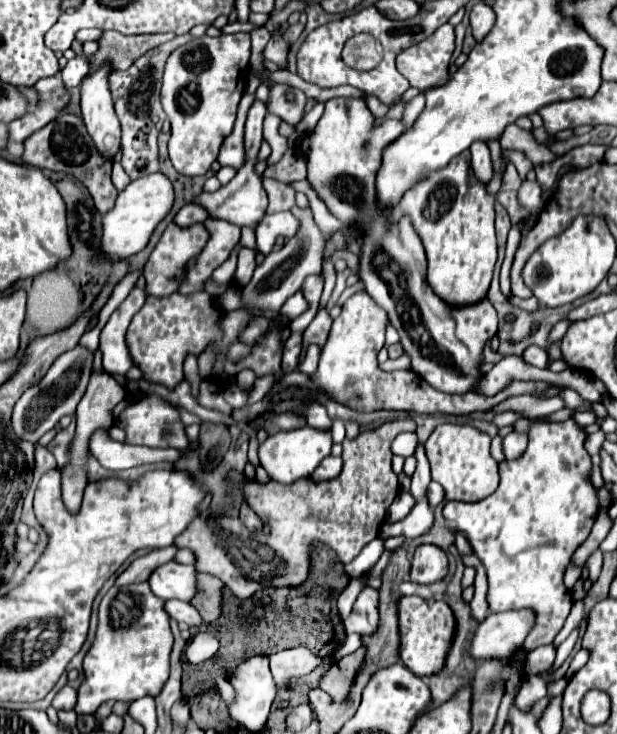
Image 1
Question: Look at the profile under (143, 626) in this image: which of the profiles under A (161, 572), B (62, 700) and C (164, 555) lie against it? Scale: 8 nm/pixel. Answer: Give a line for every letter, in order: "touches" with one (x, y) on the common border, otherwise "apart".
A: touches (152, 592)
B: touches (76, 699)
C: touches (130, 584)

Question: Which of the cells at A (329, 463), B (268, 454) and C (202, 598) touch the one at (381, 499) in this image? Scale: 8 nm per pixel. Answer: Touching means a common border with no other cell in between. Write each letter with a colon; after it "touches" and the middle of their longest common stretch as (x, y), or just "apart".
A: touches (332, 477)
B: touches (280, 481)
C: touches (212, 575)

